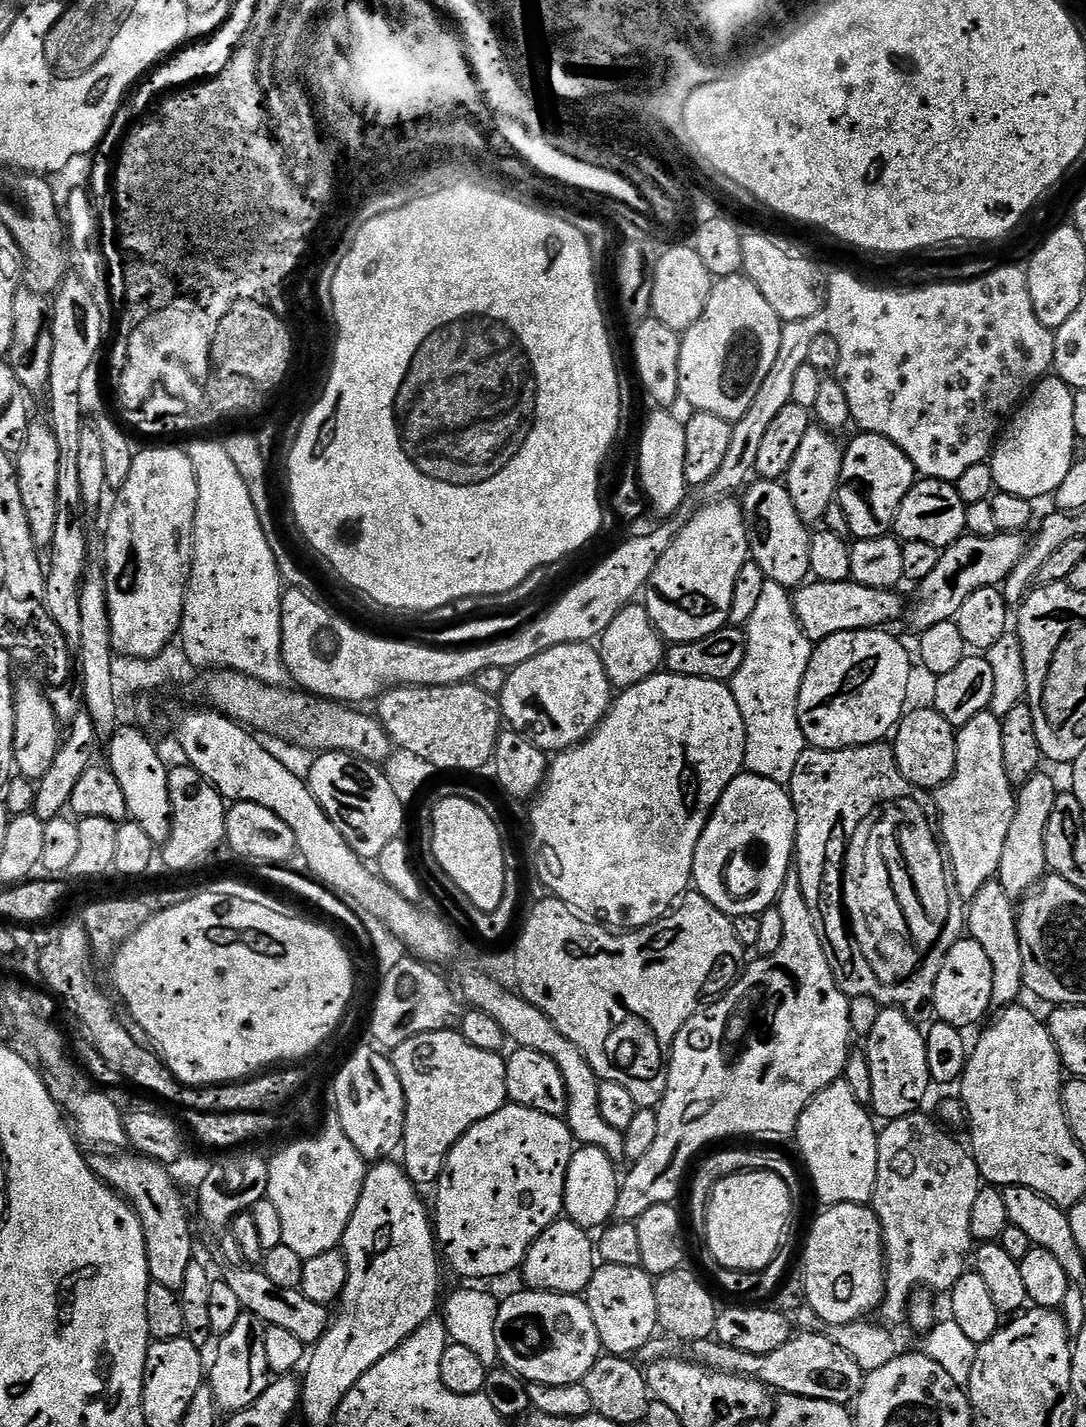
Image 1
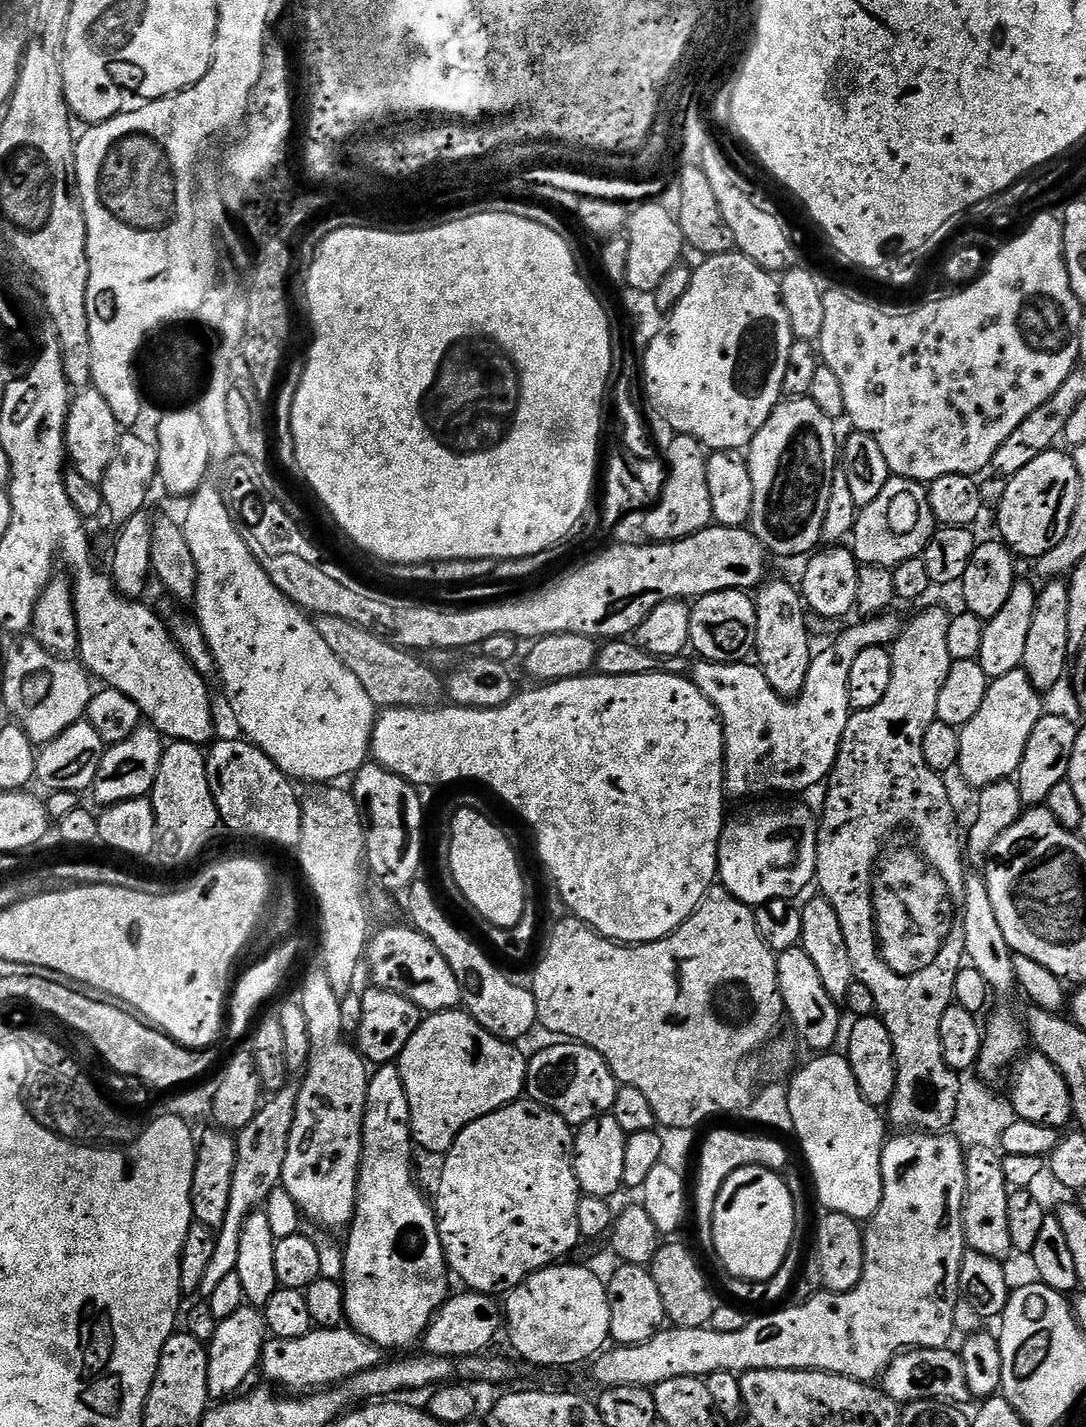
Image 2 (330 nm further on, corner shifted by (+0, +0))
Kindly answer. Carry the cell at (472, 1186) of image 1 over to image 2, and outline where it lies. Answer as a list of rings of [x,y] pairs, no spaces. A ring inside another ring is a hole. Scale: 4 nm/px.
[[[521,1098],[514,1104],[507,1104],[505,1108],[500,1108],[496,1112],[486,1114],[458,1134],[458,1138],[453,1142],[452,1148],[443,1157],[444,1169],[440,1172],[440,1181],[436,1184],[436,1200],[434,1196],[434,1211],[436,1214],[436,1225],[440,1241],[444,1247],[444,1259],[450,1269],[451,1275],[461,1280],[461,1285],[467,1286],[471,1291],[485,1294],[507,1293],[516,1288],[533,1272],[540,1271],[557,1262],[563,1261],[564,1256],[576,1243],[581,1243],[582,1237],[578,1230],[576,1221],[576,1207],[581,1198],[580,1183],[576,1180],[576,1172],[572,1169],[572,1158],[570,1155],[570,1145],[574,1139],[573,1129],[558,1114],[554,1114],[548,1108],[543,1108],[541,1104],[535,1104],[533,1100]]]

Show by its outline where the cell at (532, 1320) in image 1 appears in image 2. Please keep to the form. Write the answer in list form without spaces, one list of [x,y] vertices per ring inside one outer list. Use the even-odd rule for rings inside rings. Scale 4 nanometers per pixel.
[[[557,1262],[533,1272],[507,1293],[508,1301],[503,1301],[506,1336],[508,1332],[513,1350],[532,1364],[560,1368],[563,1364],[588,1362],[609,1343],[610,1308],[605,1281],[588,1268],[568,1263]]]

